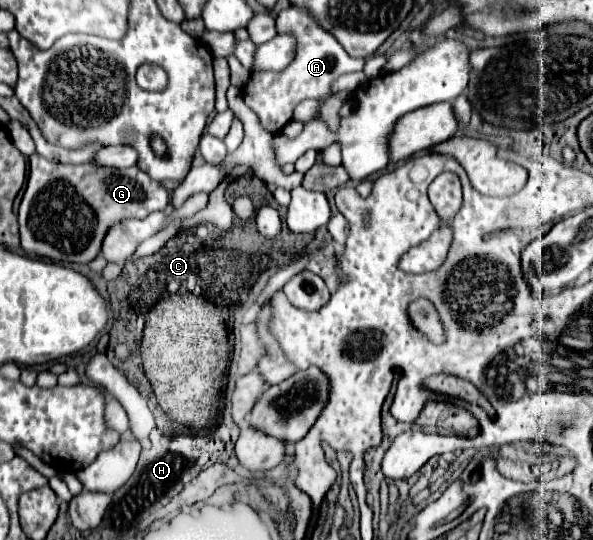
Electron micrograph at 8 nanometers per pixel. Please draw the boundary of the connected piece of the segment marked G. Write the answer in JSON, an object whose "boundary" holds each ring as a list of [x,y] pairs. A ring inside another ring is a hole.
{"boundary":[[[31,154],[29,166],[31,166],[29,182],[19,206],[21,246],[27,252],[51,258],[55,262],[77,262],[77,264],[91,262],[101,252],[103,238],[107,236],[111,226],[121,224],[129,218],[141,220],[155,210],[165,210],[165,206],[171,200],[169,190],[161,182],[155,182],[149,174],[139,170],[137,166],[125,168],[125,170],[95,166],[93,162],[73,166],[73,164],[51,162],[39,154]]]}

